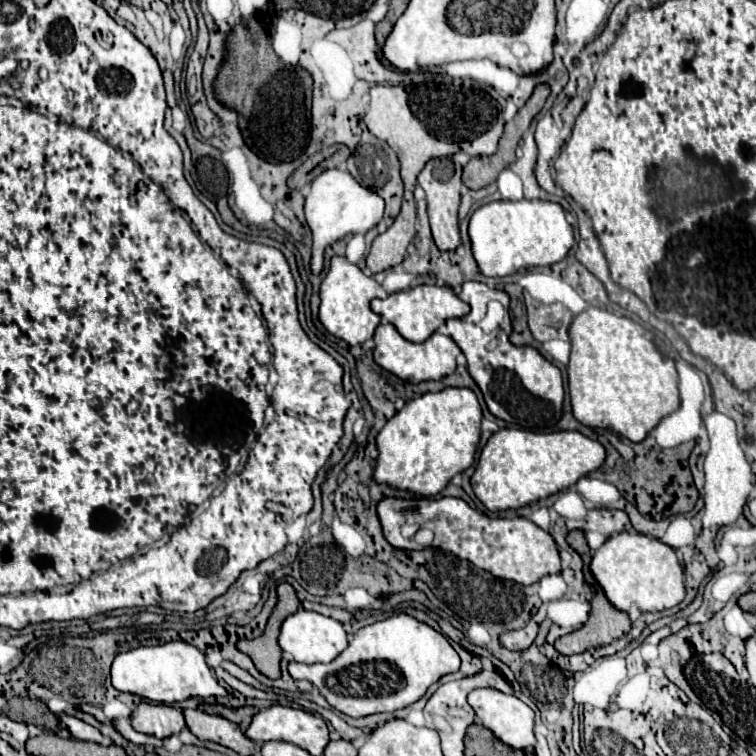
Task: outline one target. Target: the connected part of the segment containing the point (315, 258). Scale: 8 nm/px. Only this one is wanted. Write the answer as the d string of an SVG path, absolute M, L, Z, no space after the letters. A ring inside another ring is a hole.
M328 169L312 181L304 211L306 211L306 221L308 221L308 225L312 229L312 237L314 237L310 267L312 267L312 273L318 275L324 265L324 249L330 243L336 243L338 239L342 239L346 235L366 233L368 229L376 227L384 215L384 201L372 189L362 187L348 171Z

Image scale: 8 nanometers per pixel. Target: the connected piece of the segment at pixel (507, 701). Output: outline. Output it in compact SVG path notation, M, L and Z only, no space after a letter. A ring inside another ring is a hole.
M488 687L488 689L474 689L468 695L468 703L475 711L475 722L488 727L506 745L510 745L514 749L526 749L526 747L536 745L534 711L526 703L522 703L518 697L506 695L506 693L498 691L498 689Z

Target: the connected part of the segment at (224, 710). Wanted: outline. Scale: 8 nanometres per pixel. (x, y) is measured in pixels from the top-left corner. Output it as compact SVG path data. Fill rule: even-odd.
M202 705L200 707L202 711L206 713L212 713L212 715L220 715L228 721L234 721L242 731L248 729L252 717L258 713L256 707L238 707L238 709L230 709L230 707L224 707L224 705Z

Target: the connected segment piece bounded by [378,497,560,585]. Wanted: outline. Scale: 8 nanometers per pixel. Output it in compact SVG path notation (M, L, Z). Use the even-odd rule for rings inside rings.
M386 497L378 503L378 517L384 529L384 537L396 549L418 549L412 537L402 535L402 527L414 523L418 527L434 531L432 547L440 547L444 551L454 553L460 559L468 559L470 563L492 573L494 577L510 579L520 585L532 585L540 581L544 575L560 573L560 555L552 535L524 517L492 519L488 515L474 511L466 501L454 497L440 497L440 499Z

